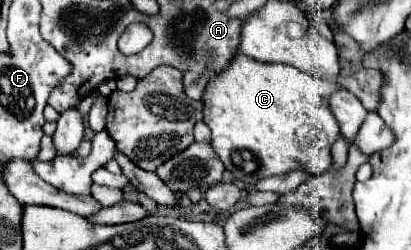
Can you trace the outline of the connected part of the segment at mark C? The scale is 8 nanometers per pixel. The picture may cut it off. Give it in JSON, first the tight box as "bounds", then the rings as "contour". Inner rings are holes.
{"bounds":[204,53,340,185],"contour":[[[238,53],[230,67],[216,79],[212,79],[204,91],[204,123],[212,129],[210,145],[222,159],[224,167],[244,183],[254,185],[260,179],[272,175],[284,175],[290,171],[308,171],[310,175],[322,175],[332,165],[332,143],[338,139],[340,129],[334,113],[330,111],[328,97],[340,89],[338,83],[316,79],[302,73],[290,65],[278,63],[258,63],[250,57]]]}

